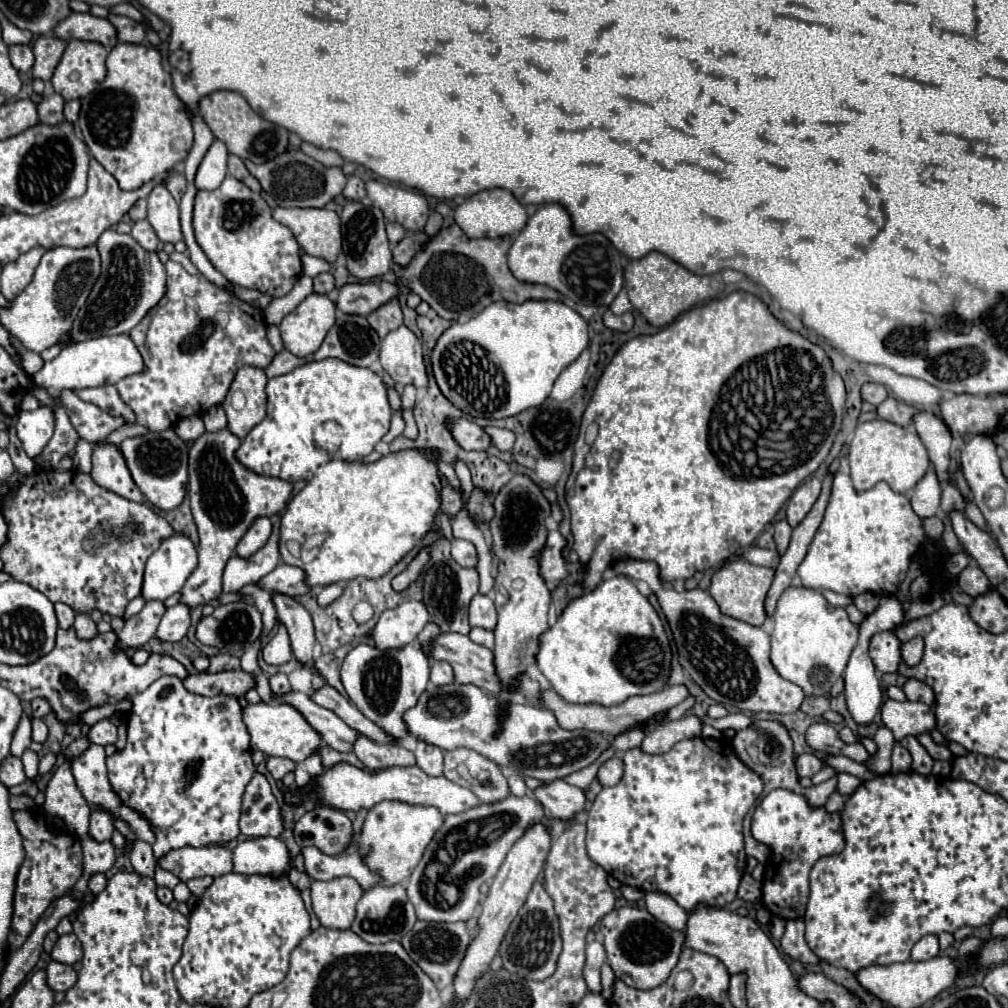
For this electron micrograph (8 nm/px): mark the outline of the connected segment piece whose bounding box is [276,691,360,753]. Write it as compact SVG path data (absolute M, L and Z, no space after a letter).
M290 691L286 695L278 695L276 697L282 703L290 703L292 707L296 707L306 719L308 723L322 735L322 741L326 745L330 745L332 749L340 751L340 753L348 753L354 747L354 739L360 737L358 731L354 731L352 727L348 727L336 713L318 707L308 695L298 693L298 691Z

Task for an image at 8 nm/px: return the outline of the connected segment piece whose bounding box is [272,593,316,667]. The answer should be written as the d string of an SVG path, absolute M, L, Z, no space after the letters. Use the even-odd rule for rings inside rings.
M272 593L278 619L286 625L294 657L306 667L312 667L312 649L314 649L314 625L310 613L294 599L282 593Z

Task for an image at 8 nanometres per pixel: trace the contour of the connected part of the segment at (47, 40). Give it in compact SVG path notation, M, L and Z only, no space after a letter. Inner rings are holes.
M42 35L32 43L32 51L36 55L36 63L32 67L32 79L50 81L54 69L66 49L66 43L54 35Z

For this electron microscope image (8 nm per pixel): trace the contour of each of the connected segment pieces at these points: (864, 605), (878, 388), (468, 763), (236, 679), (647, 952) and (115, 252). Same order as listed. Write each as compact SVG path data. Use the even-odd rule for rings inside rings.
M862 593L862 595L854 597L854 605L858 607L860 613L870 615L870 613L876 611L876 607L878 607L878 599L880 599L880 597L874 595L874 593Z
M866 383L862 387L862 399L872 403L872 405L880 405L884 399L888 397L888 391L884 389L884 385L878 385L878 383Z
M472 749L446 751L444 777L470 789L482 803L498 803L498 799L510 797L508 781L500 767Z
M224 671L224 673L194 673L184 679L184 687L196 695L216 697L234 695L244 697L250 689L256 689L256 679L246 671Z
M620 907L610 911L602 923L600 931L604 935L604 947L608 953L608 963L618 979L634 989L654 989L662 985L680 957L680 945L684 949L686 933L668 927L666 923L652 917L646 909Z
M106 229L98 237L96 247L100 251L102 271L98 283L92 287L86 305L80 309L72 325L70 339L74 343L102 335L130 333L148 313L148 309L152 309L166 293L166 269L158 255L154 251L142 249L130 235Z

